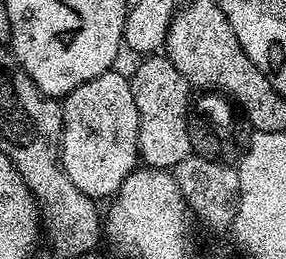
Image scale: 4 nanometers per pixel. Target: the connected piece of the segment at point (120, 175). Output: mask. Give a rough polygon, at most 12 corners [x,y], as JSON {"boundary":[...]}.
{"boundary":[[130,78],[60,102],[61,166],[94,199],[139,165]]}

